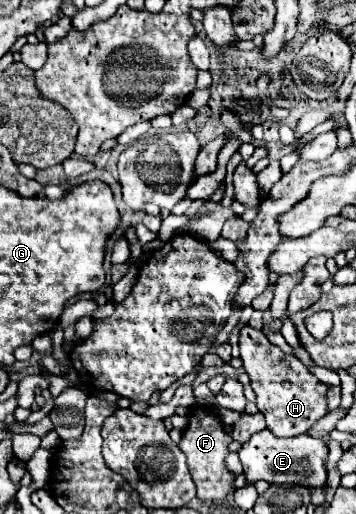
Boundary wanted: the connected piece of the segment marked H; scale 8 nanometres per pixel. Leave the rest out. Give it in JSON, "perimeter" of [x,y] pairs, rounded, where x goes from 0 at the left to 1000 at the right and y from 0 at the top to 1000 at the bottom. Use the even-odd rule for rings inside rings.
{"perimeter":[[[685,634],[674,646],[674,696],[685,704],[685,720],[702,732],[708,759],[719,767],[725,802],[747,813],[747,833],[781,848],[837,848],[854,844],[899,809],[921,802],[916,763],[921,751],[871,728],[871,720],[820,689],[792,685],[770,669],[753,665],[736,642],[713,642]]]}

